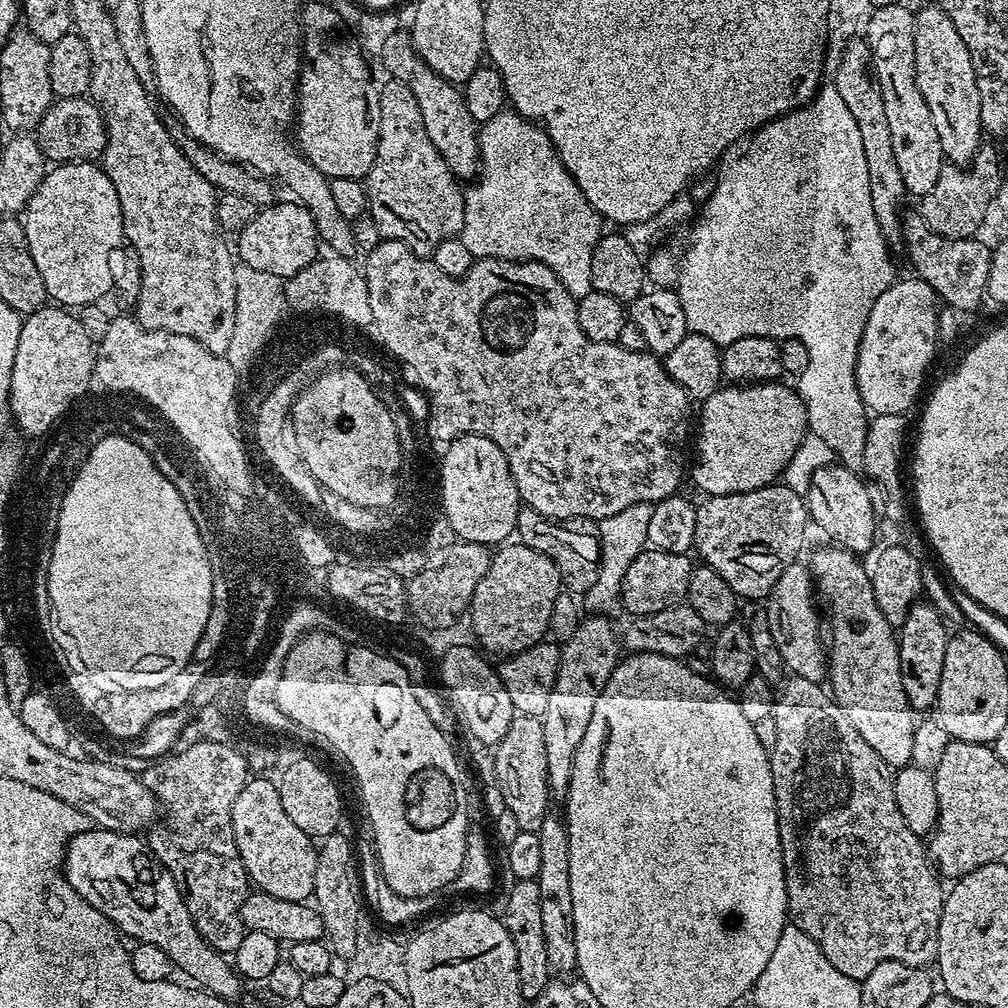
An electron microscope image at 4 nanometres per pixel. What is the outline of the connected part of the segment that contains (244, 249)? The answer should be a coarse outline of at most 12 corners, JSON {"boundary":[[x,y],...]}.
{"boundary":[[303,204],[261,207],[240,229],[239,259],[279,278],[317,259]]}

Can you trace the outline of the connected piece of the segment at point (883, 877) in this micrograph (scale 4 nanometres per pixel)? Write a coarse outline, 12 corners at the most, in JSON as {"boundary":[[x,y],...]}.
{"boundary":[[823,683],[770,754],[790,923],[857,982],[931,965],[946,888]]}

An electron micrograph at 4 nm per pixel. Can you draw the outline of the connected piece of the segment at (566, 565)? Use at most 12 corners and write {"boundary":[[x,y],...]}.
{"boundary":[[522,506],[519,543],[546,554],[565,589],[598,579],[600,537]]}

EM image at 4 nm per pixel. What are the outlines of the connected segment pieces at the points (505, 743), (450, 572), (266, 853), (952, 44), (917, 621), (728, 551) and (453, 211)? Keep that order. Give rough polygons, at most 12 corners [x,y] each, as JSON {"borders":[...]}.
{"borders":[[[516,715],[494,775],[522,832],[550,815],[546,734]],[[457,540],[411,575],[409,611],[448,630],[472,603],[493,555]],[[252,778],[232,811],[248,879],[279,900],[313,895],[317,845]],[[936,3],[914,17],[914,74],[945,161],[982,147],[970,50]],[[932,604],[898,625],[902,690],[935,709],[950,635]],[[783,482],[699,501],[695,551],[760,602],[810,528]],[[401,80],[379,85],[367,211],[428,258],[459,237],[465,189]]]}

